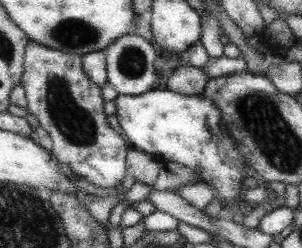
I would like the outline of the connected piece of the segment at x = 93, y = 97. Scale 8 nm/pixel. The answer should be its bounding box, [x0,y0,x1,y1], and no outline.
[22,43,131,187]

